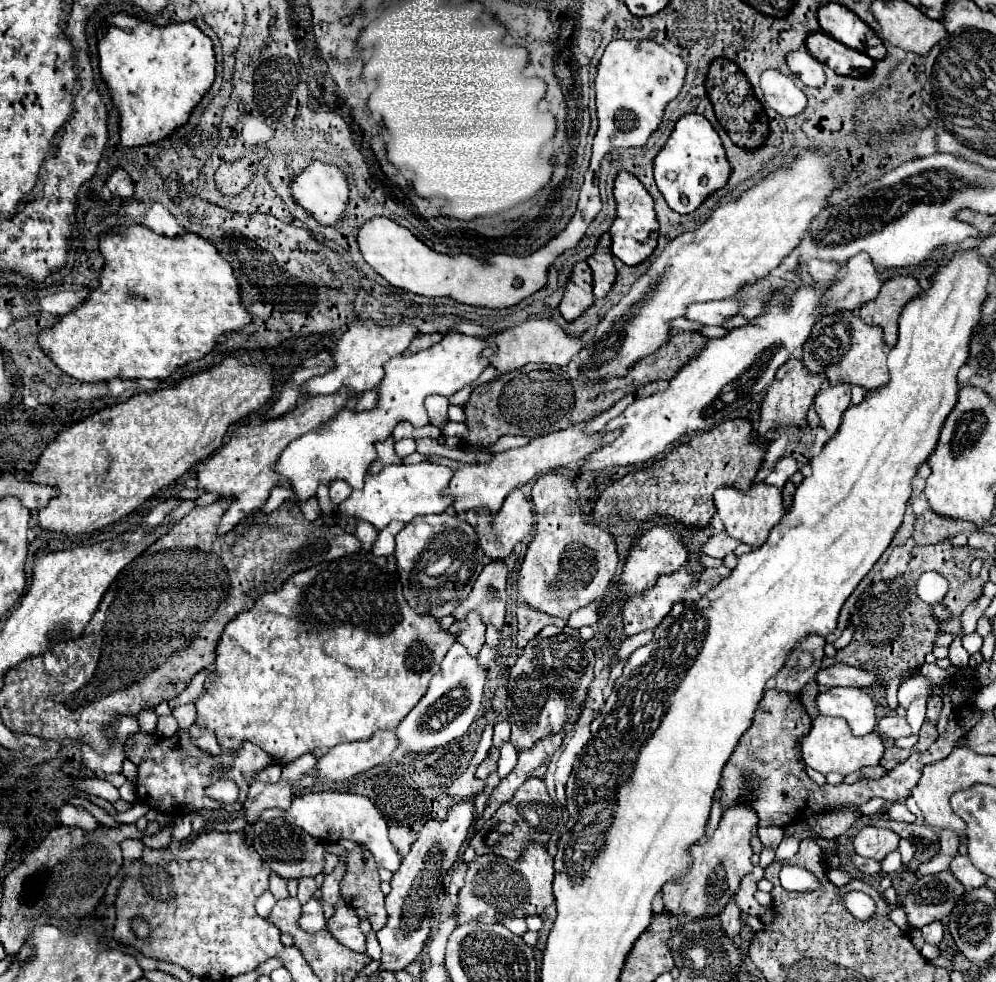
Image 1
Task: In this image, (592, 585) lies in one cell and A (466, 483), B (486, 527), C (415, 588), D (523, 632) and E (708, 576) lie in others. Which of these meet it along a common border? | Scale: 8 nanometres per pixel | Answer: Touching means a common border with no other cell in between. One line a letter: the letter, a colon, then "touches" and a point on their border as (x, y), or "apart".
A: touches (547, 472)
B: touches (533, 516)
C: apart
D: touches (540, 611)
E: apart

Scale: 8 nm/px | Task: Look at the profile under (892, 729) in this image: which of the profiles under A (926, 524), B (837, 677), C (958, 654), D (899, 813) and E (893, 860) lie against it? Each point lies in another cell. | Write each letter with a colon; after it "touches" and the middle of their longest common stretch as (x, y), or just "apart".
A: apart
B: apart
C: apart
D: apart
E: apart

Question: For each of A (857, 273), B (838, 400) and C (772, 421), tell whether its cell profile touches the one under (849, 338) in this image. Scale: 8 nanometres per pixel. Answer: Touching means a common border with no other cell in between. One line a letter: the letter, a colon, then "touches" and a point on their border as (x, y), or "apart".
A: touches (837, 313)
B: touches (838, 383)
C: touches (811, 372)

